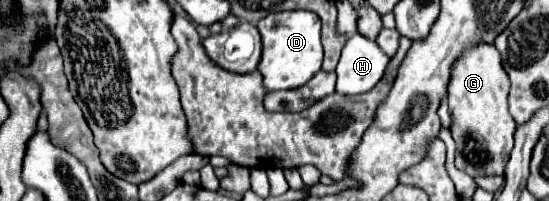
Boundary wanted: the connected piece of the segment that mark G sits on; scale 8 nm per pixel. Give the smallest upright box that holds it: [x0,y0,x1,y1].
[447,40,517,178]

